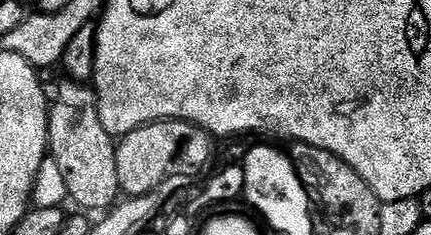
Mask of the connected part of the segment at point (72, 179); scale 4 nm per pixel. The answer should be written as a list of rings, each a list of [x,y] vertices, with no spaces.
[[[65,81],[58,89],[57,100],[52,100],[49,109],[49,151],[67,180],[69,199],[81,206],[78,208],[105,213],[118,202],[122,189],[119,169],[115,169],[117,143],[99,121],[97,92],[92,86]]]

